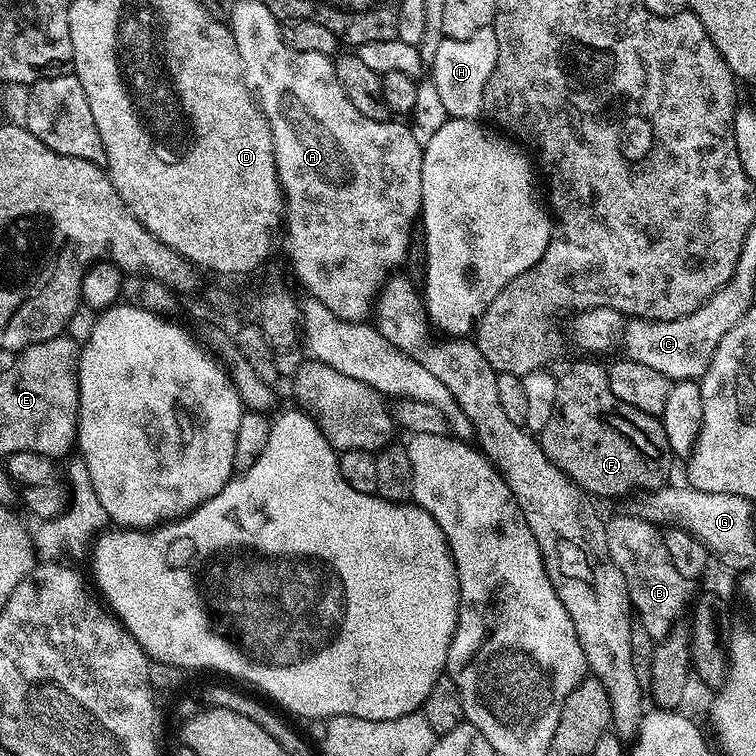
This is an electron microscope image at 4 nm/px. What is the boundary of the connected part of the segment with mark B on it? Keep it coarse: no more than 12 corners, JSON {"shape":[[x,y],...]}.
{"shape":[[617,514],[604,529],[635,619],[653,638],[685,615],[690,584],[663,531]]}

